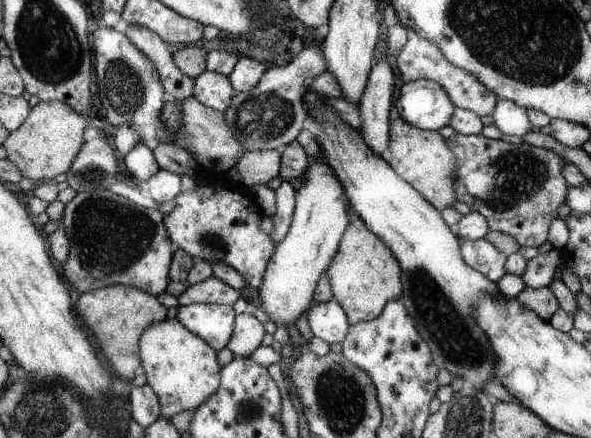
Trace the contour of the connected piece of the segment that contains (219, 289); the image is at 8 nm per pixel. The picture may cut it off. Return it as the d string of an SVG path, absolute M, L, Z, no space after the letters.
M213 275L197 284L191 284L178 297L178 306L190 304L224 304L233 306L240 298L240 291Z

